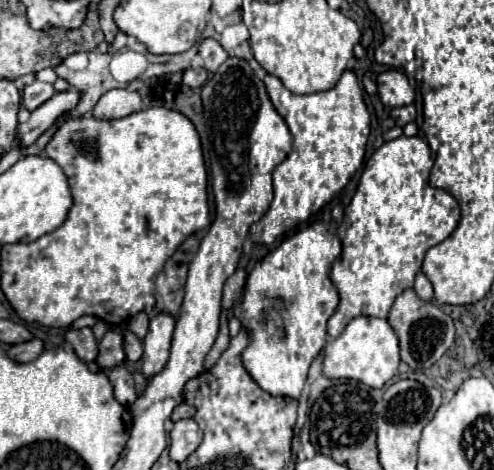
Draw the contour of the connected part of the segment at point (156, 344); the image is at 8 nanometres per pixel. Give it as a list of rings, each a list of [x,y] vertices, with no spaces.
[[[158,314],[152,318],[148,334],[144,338],[144,354],[142,354],[142,374],[152,378],[164,370],[170,354],[170,340],[174,332],[174,318],[168,314]]]

